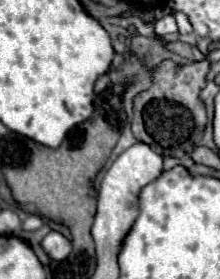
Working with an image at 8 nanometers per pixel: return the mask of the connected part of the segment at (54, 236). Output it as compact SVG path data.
M50 231L50 233L44 237L44 241L42 241L42 249L46 251L46 255L48 255L50 259L54 259L54 261L64 261L64 259L70 255L72 245L70 245L70 241L68 241L62 233Z

